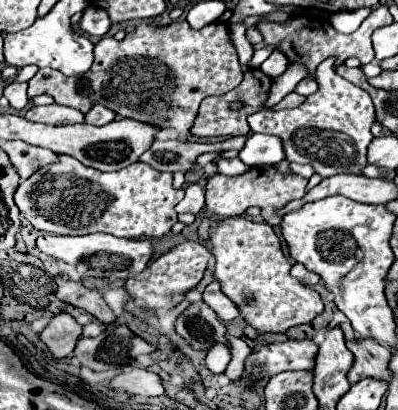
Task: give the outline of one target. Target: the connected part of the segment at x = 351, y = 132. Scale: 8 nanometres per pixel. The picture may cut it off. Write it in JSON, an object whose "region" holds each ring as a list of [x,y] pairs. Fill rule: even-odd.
{"region":[[[328,57],[324,59],[316,71],[314,71],[314,79],[318,81],[318,91],[312,93],[310,97],[306,97],[306,101],[300,107],[294,109],[282,109],[282,111],[274,111],[274,109],[264,109],[258,113],[248,115],[248,125],[254,133],[268,133],[268,135],[278,135],[284,141],[284,151],[286,151],[286,159],[288,161],[296,161],[296,163],[310,163],[316,173],[320,173],[322,177],[332,177],[338,173],[360,173],[360,169],[364,167],[366,161],[366,149],[370,145],[370,141],[374,139],[374,135],[370,133],[370,127],[374,123],[374,105],[370,95],[348,83],[346,79],[342,79],[340,75],[336,75],[334,65],[336,57]]]}

